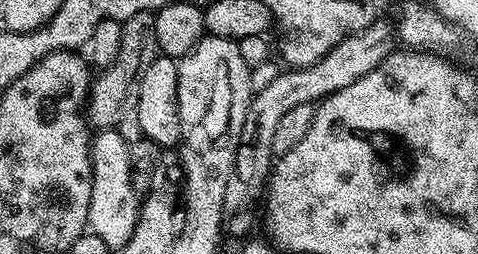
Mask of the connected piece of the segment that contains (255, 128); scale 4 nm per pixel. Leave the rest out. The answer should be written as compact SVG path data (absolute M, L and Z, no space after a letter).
M377 18L365 30L345 37L340 44L333 46L333 50L329 50L329 54L325 54L325 58L313 62L313 66L281 70L269 87L252 95L245 122L241 126L237 154L233 158L233 174L229 174L229 183L225 186L223 214L225 228L230 235L232 232L238 238L243 238L250 233L247 231L251 228L251 211L258 200L260 203L264 199L271 179L271 169L277 159L273 154L273 134L281 123L282 116L293 110L293 106L314 105L326 100L337 90L345 90L345 86L353 86L357 78L373 71L396 48L396 29L392 25L390 28L383 18Z

